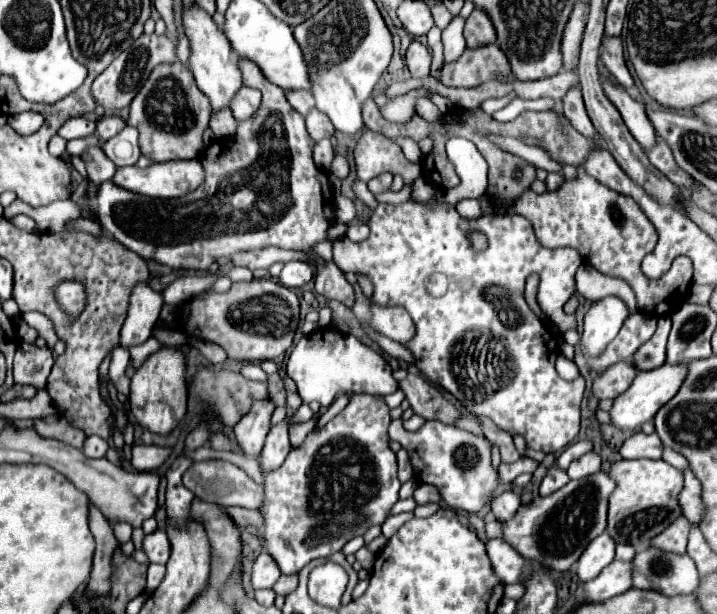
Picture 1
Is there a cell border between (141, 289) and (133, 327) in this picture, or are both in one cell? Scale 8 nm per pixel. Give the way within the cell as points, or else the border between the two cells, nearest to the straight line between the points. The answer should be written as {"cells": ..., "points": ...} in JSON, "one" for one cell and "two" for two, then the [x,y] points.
{"cells":"one","points":[[143,314]]}

